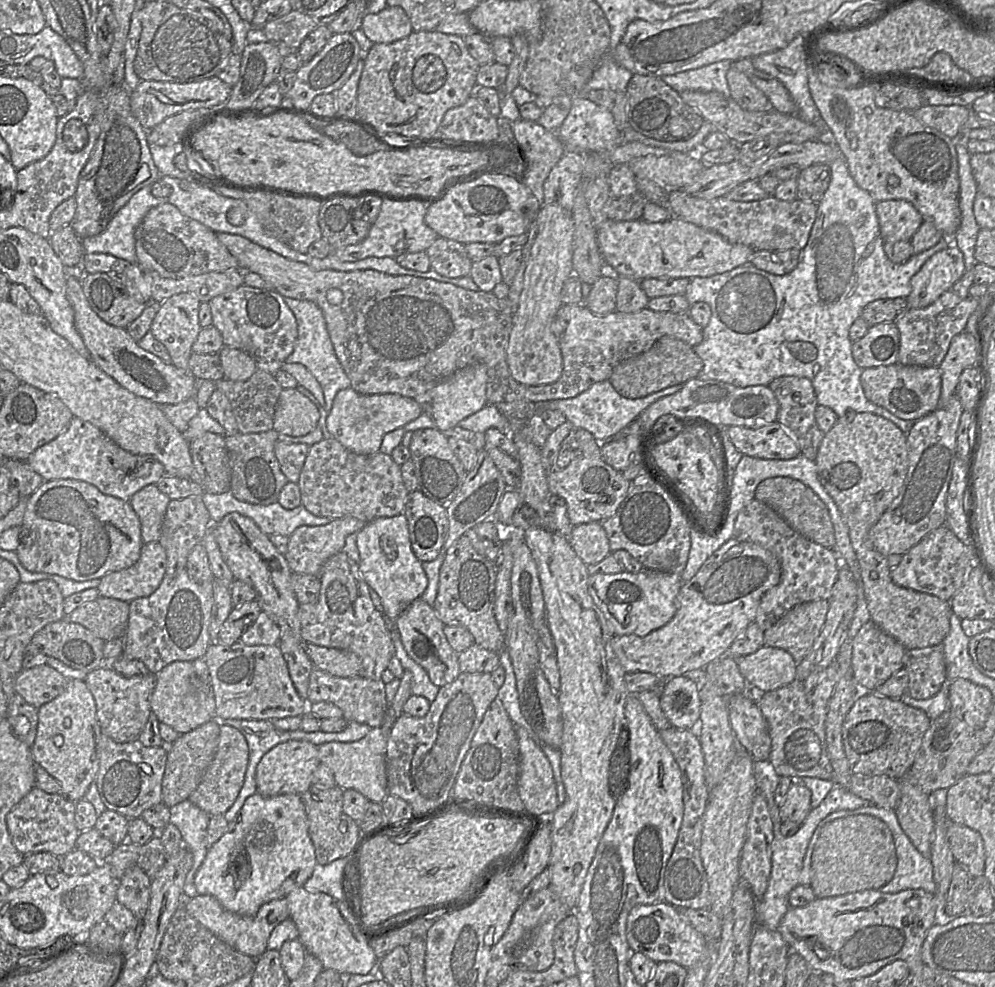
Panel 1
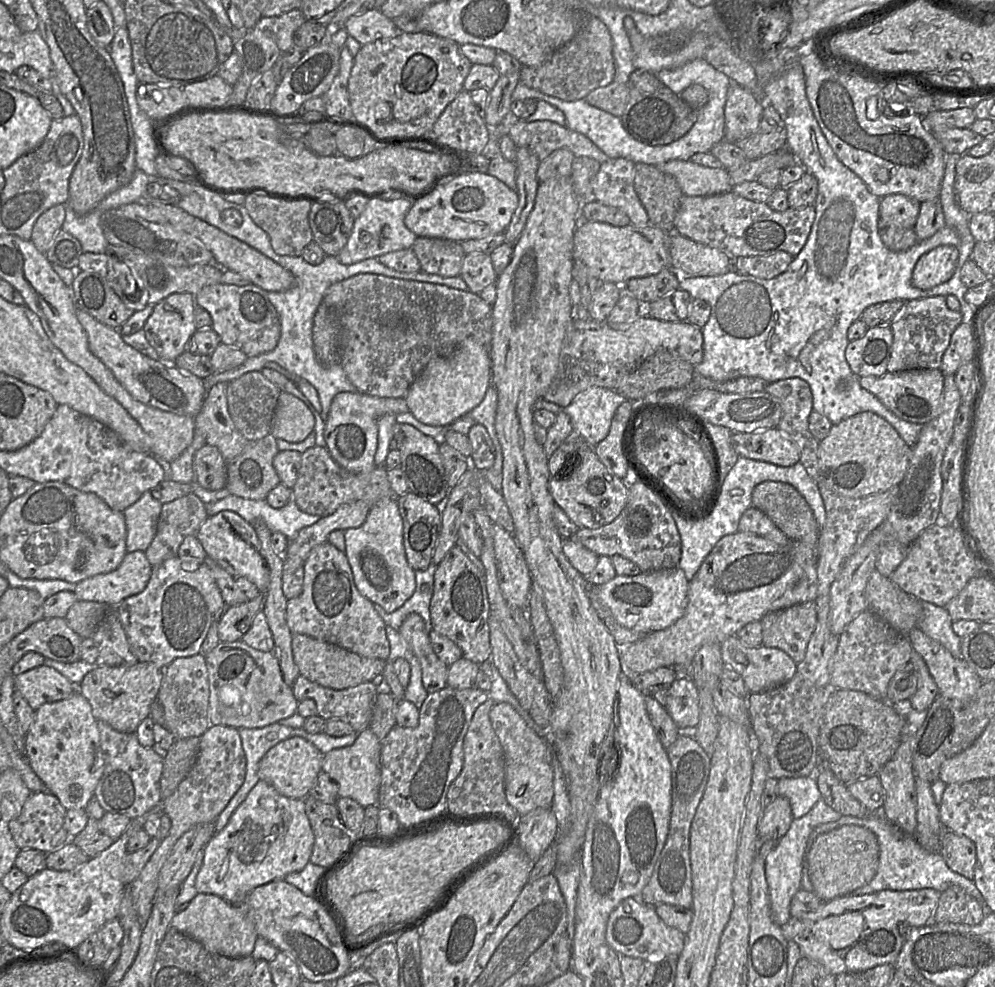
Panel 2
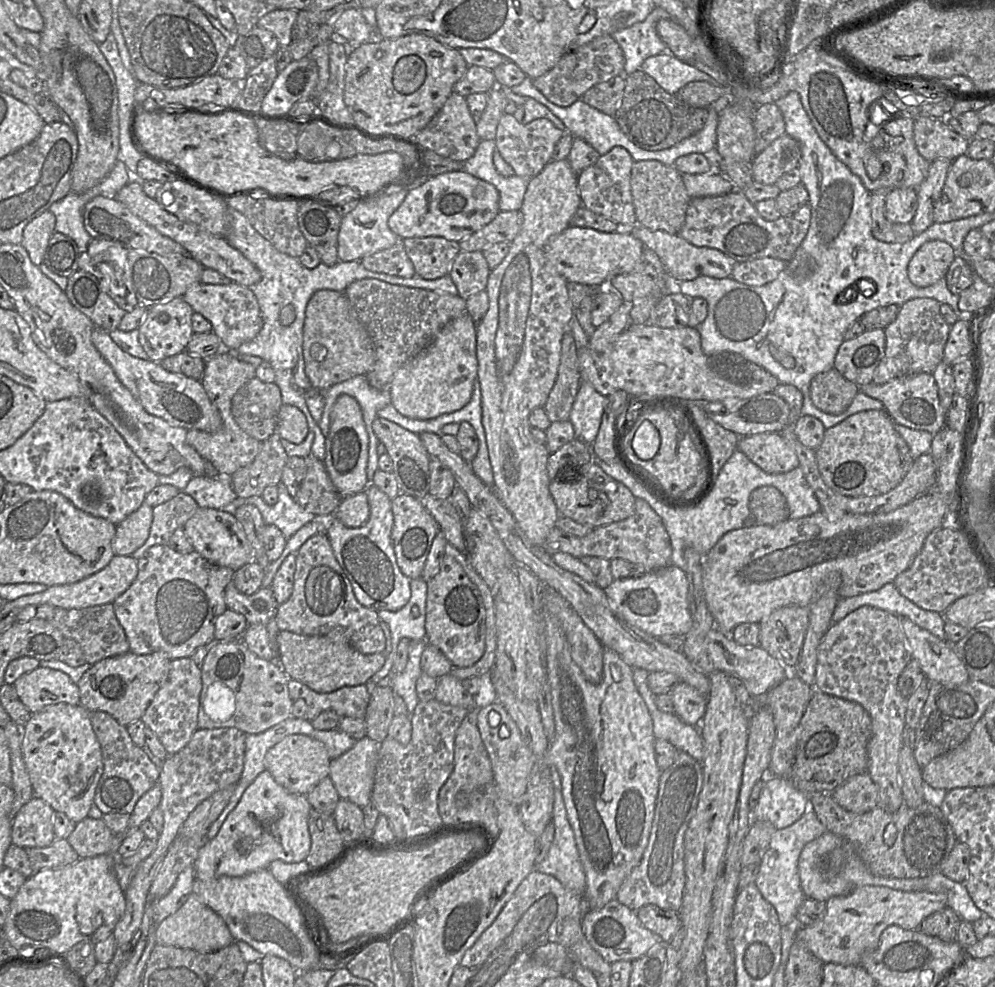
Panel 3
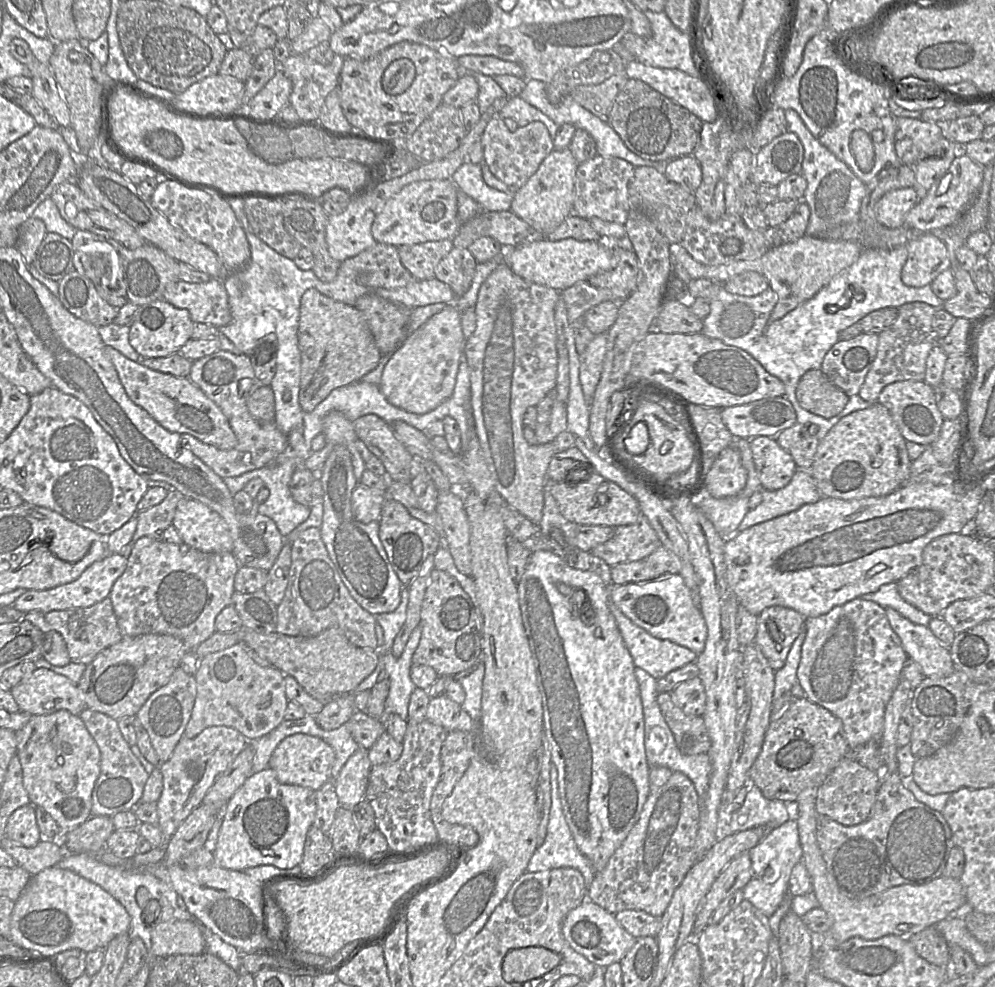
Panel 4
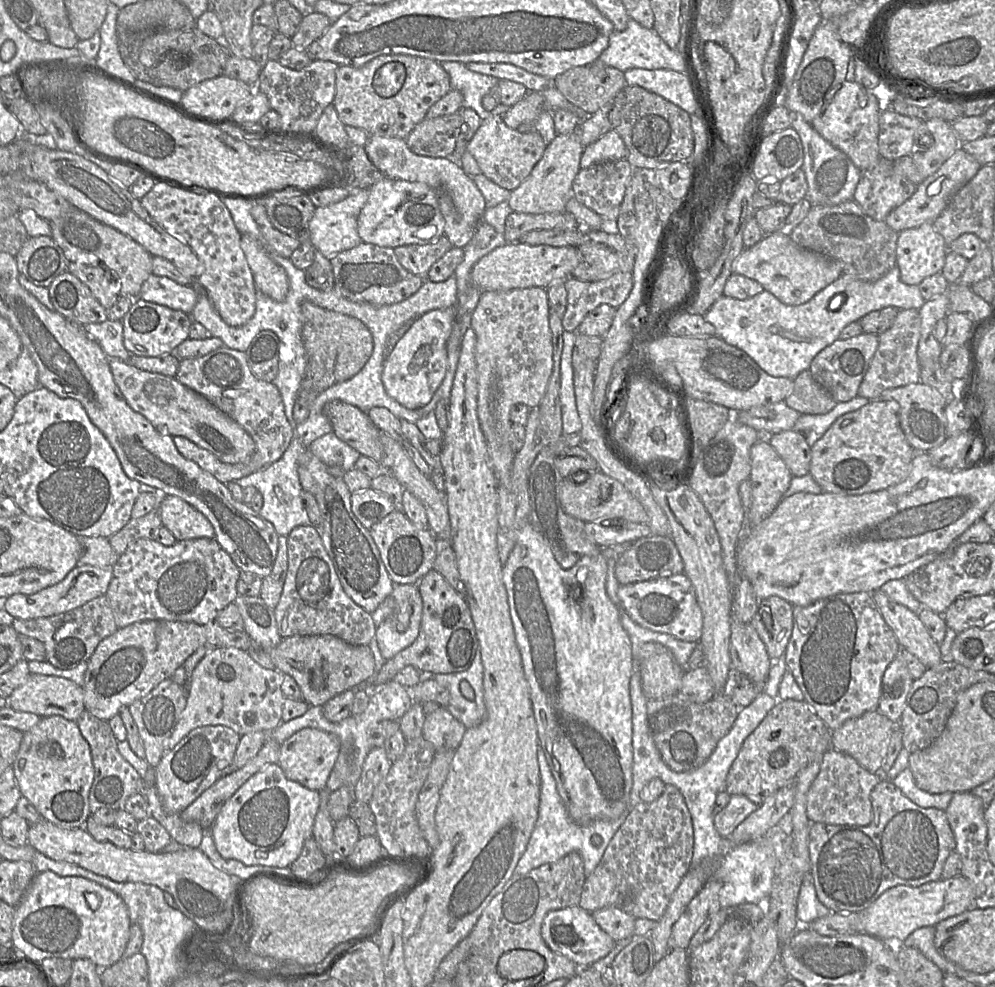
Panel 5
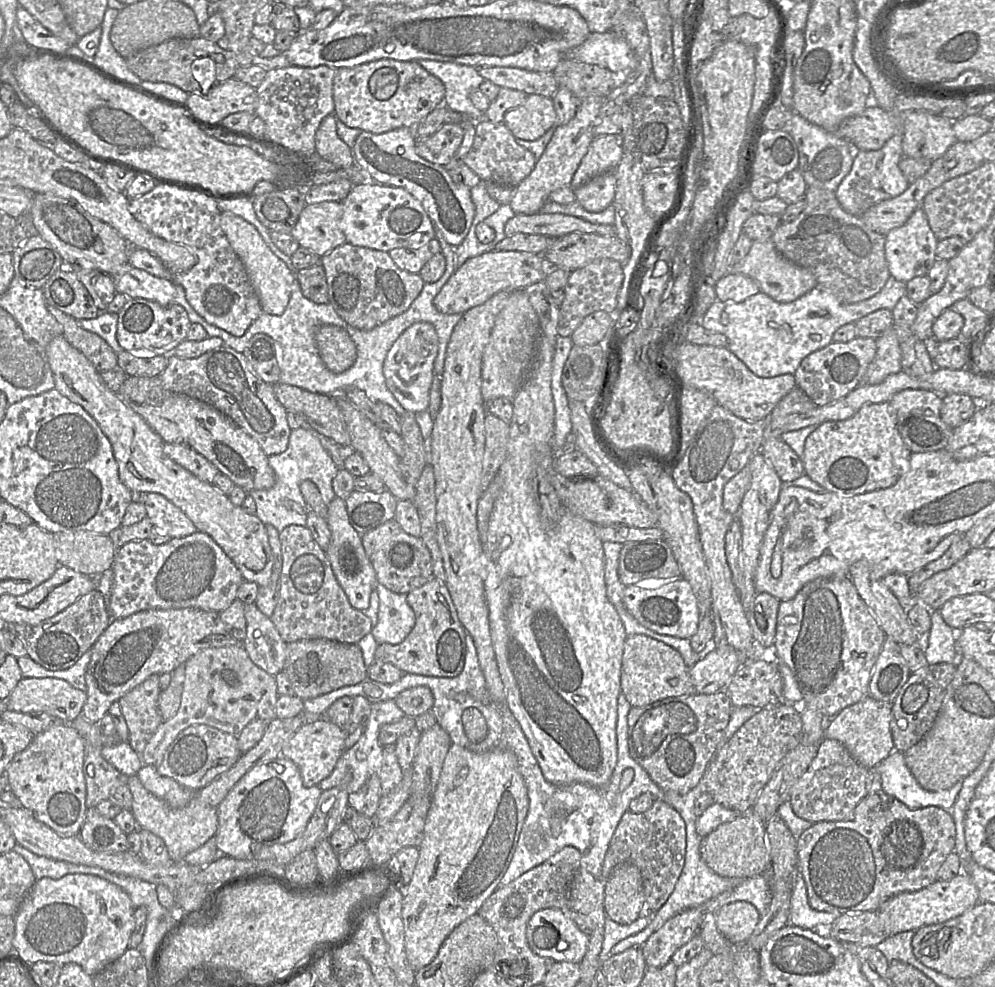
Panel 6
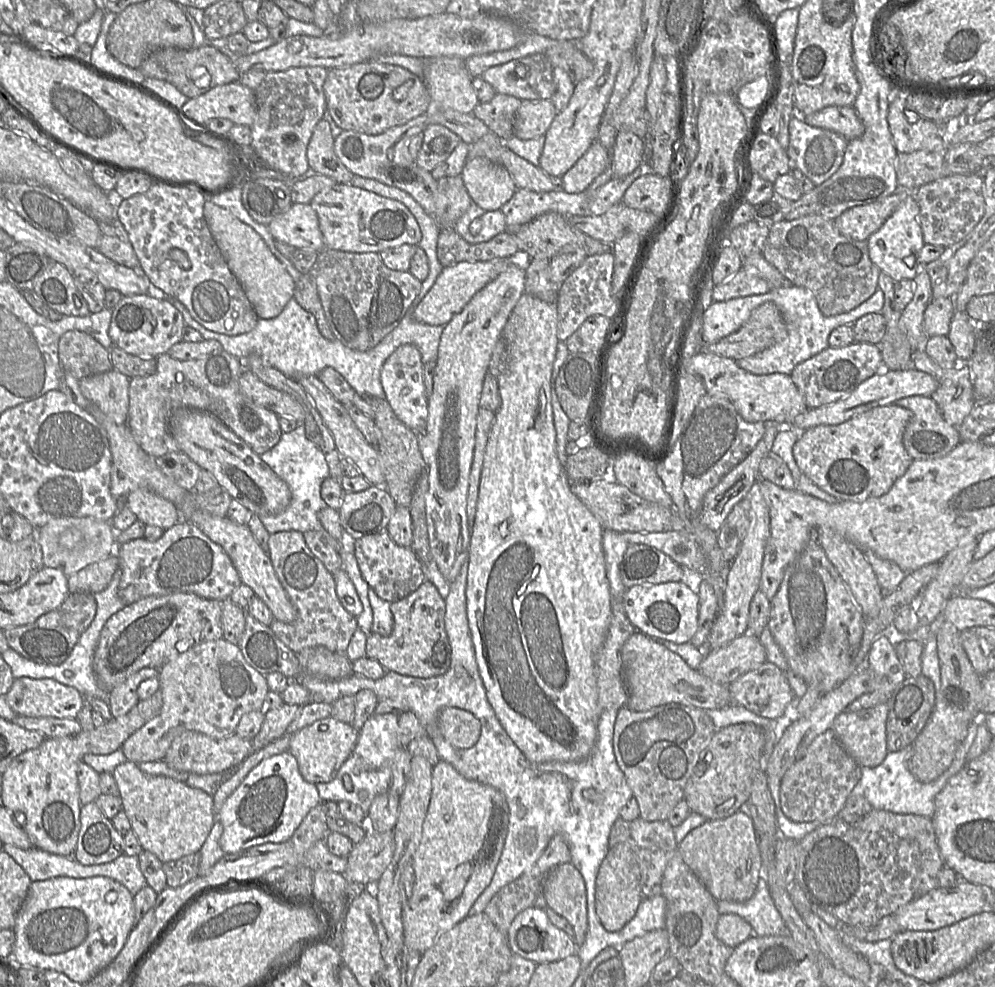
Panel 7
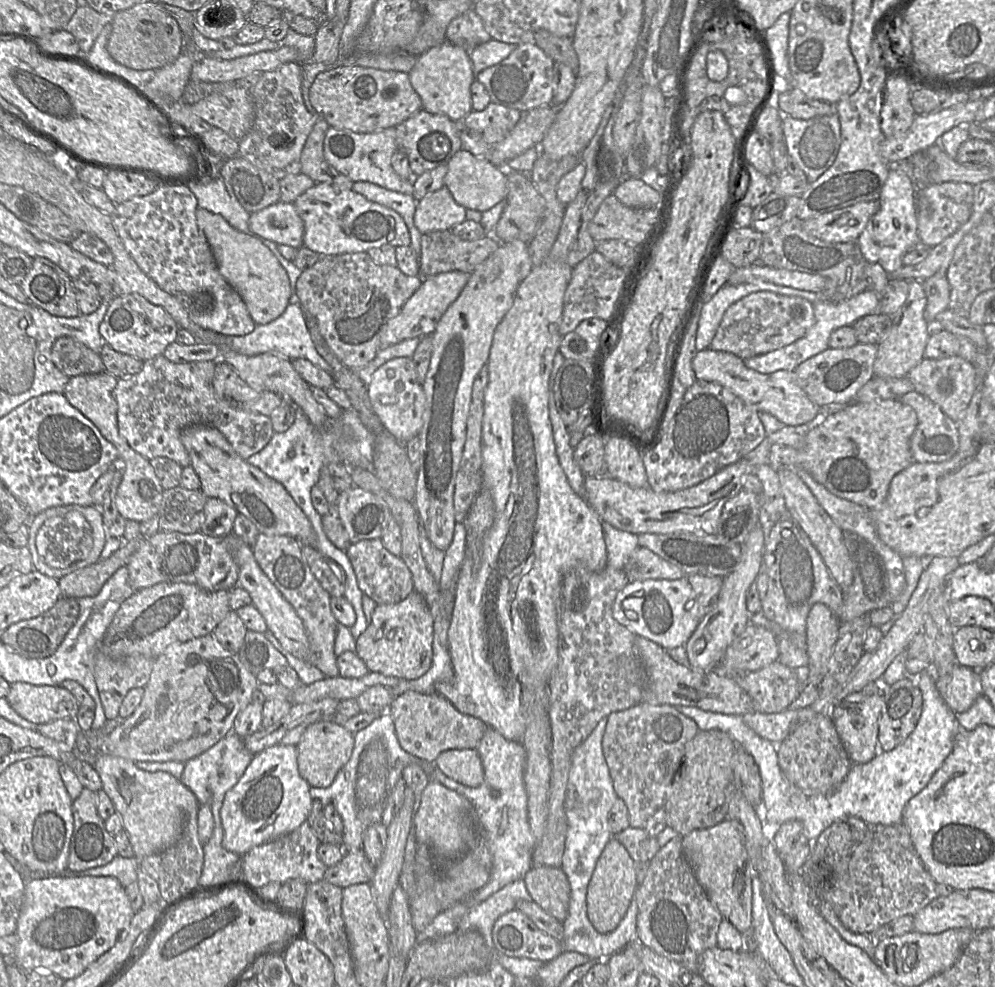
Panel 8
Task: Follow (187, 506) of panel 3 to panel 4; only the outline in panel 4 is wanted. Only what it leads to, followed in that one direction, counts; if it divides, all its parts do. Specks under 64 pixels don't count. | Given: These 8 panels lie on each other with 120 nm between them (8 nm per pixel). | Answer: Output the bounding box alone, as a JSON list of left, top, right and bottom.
[119,489,185,558]

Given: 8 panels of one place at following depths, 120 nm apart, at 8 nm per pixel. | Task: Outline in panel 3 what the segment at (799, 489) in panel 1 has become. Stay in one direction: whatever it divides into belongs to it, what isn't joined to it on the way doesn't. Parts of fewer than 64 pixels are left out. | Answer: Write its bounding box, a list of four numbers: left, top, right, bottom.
[749,486,790,525]

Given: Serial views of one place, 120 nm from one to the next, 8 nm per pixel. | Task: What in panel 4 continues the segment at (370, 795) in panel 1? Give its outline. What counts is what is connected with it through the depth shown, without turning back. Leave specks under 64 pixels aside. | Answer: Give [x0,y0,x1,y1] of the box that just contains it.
[333,747,371,808]

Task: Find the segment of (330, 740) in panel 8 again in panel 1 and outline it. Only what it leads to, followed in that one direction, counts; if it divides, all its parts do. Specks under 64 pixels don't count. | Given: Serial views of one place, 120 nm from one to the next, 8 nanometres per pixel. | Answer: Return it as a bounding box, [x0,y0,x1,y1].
[257,740,319,798]

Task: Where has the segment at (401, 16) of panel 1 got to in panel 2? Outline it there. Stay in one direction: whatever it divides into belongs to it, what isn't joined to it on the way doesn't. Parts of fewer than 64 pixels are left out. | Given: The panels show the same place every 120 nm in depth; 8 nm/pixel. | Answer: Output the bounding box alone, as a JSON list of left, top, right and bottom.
[343,8,400,45]

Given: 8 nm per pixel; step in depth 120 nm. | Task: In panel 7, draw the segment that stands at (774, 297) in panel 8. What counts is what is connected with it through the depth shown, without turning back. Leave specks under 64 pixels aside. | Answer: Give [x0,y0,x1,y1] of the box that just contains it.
[704,302,787,361]

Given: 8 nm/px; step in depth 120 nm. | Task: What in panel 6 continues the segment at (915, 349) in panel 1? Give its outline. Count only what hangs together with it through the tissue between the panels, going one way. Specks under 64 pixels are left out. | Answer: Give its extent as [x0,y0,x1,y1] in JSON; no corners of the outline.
[862,328,902,384]

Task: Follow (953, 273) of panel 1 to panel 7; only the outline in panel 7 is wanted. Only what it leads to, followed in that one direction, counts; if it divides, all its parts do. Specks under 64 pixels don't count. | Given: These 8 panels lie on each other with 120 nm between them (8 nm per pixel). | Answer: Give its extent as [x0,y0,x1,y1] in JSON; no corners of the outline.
[867,192,925,282]

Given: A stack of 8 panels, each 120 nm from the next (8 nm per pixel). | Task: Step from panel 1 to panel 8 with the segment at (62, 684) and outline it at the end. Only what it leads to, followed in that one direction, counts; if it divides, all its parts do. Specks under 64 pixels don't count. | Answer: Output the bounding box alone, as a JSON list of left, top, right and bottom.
[6,682,80,725]

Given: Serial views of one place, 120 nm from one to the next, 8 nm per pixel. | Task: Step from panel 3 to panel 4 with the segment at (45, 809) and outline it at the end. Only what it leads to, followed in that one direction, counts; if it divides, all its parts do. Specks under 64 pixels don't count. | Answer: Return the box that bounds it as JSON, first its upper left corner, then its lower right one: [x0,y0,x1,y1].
[5,804,42,847]

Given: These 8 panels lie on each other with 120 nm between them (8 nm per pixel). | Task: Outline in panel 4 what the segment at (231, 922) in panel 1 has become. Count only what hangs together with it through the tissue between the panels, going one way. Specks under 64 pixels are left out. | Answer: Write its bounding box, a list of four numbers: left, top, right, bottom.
[152,921,205,955]

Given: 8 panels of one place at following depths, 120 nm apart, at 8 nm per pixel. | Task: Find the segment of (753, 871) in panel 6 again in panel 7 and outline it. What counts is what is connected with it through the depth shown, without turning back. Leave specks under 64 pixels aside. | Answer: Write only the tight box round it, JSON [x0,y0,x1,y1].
[678,810,762,902]

